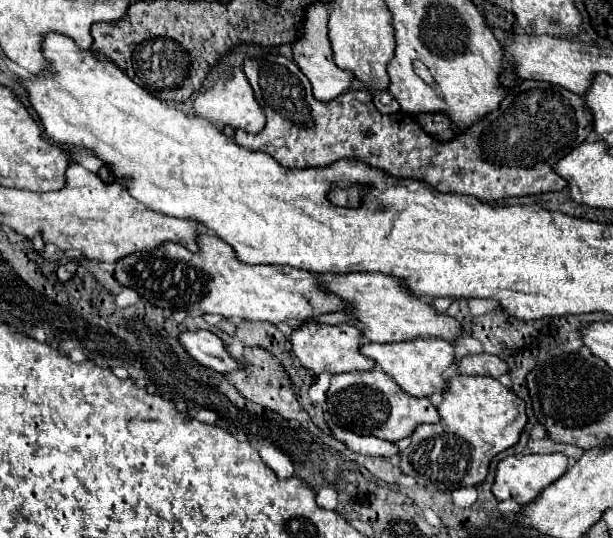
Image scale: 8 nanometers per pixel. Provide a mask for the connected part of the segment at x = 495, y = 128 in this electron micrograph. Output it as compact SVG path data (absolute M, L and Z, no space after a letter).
M266 55L260 59L246 57L244 73L266 113L266 127L252 135L246 131L236 131L234 139L246 147L256 151L268 151L284 169L306 169L306 167L324 167L338 159L364 159L368 165L374 165L382 171L388 171L396 177L408 177L426 181L440 193L460 193L472 195L480 201L496 201L514 195L537 195L562 191L566 181L554 171L554 165L566 157L574 147L586 141L588 133L594 129L592 113L588 111L584 99L564 87L546 83L546 81L524 81L518 87L510 89L500 109L490 113L484 121L476 123L468 133L458 135L450 141L436 141L428 133L424 133L416 121L410 121L406 113L382 115L372 105L372 95L362 91L346 91L330 103L320 103L314 99L308 79L302 75L300 67L282 57L282 55Z

